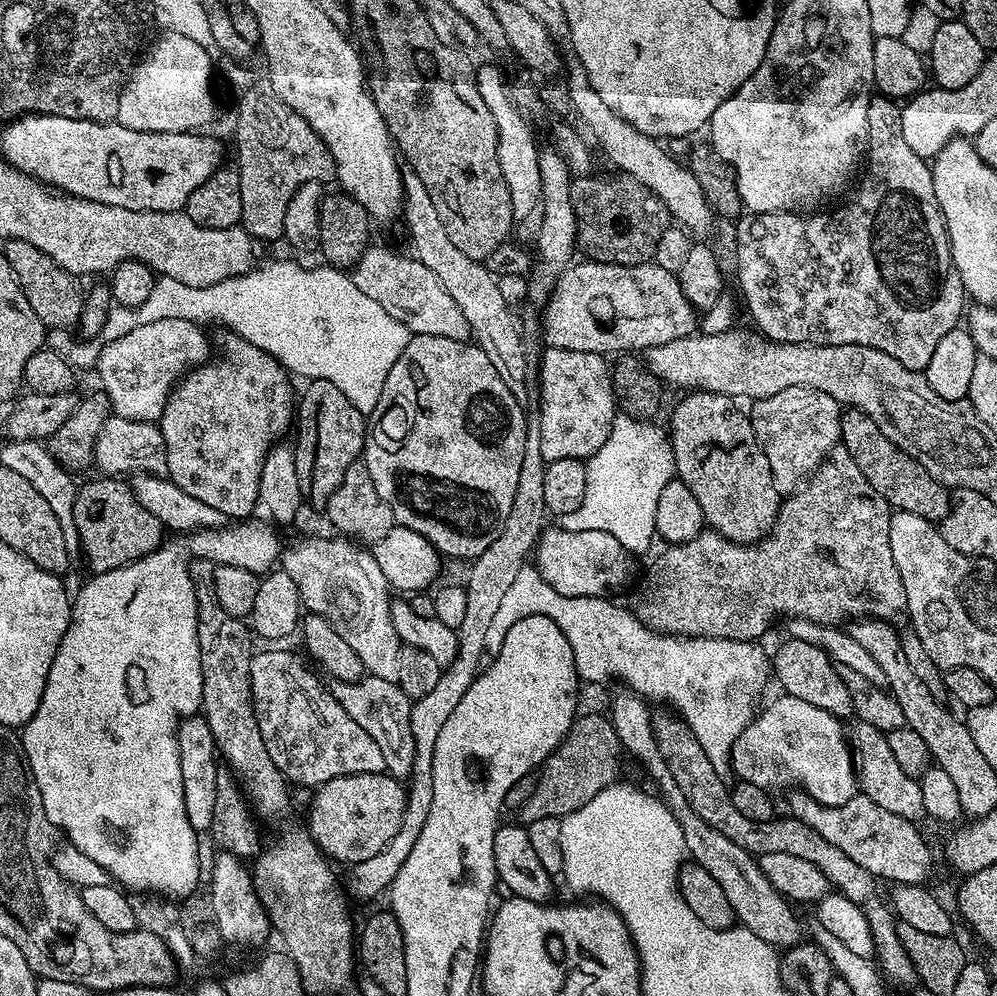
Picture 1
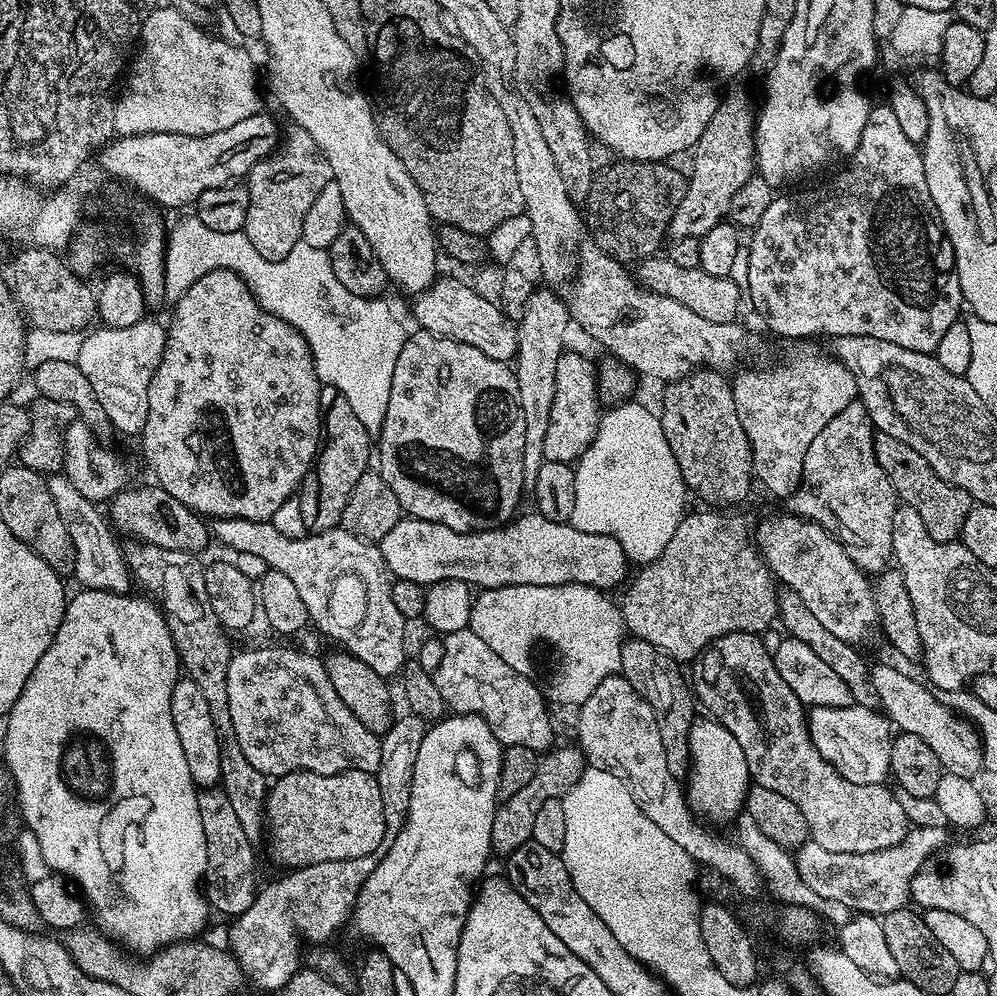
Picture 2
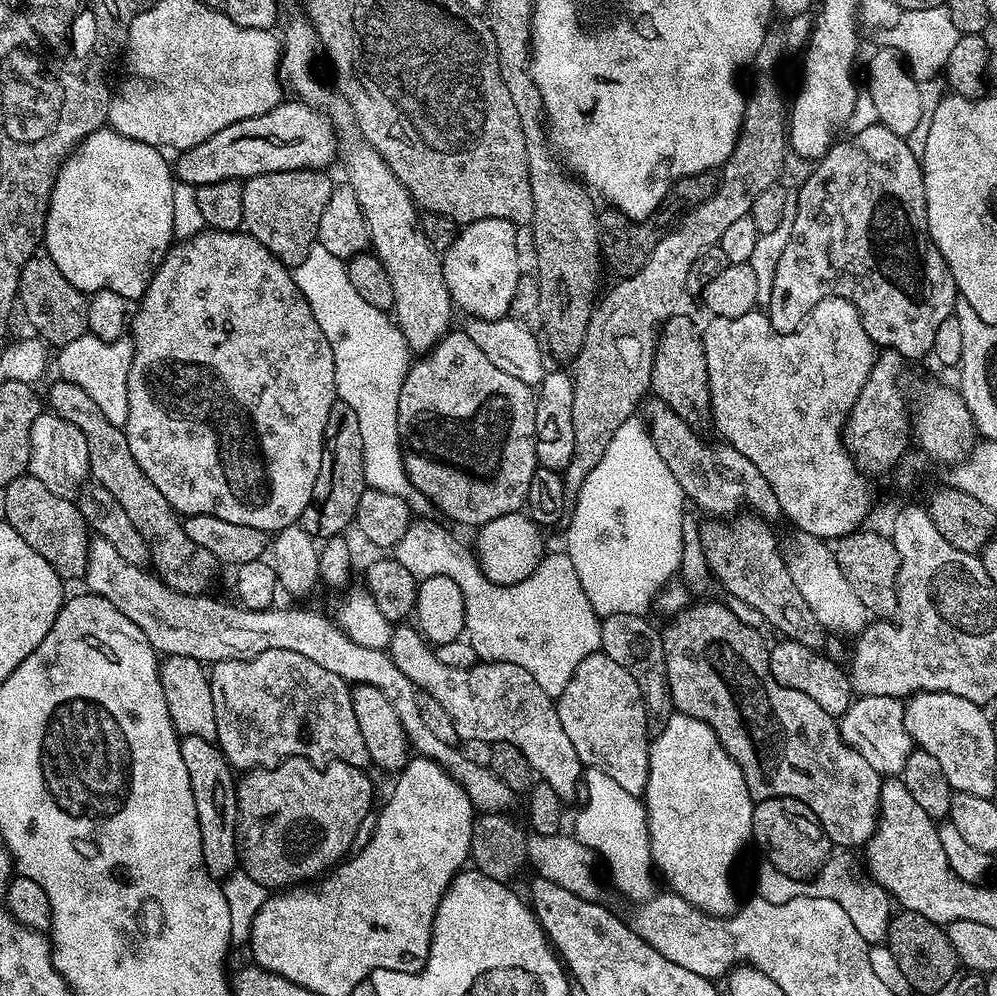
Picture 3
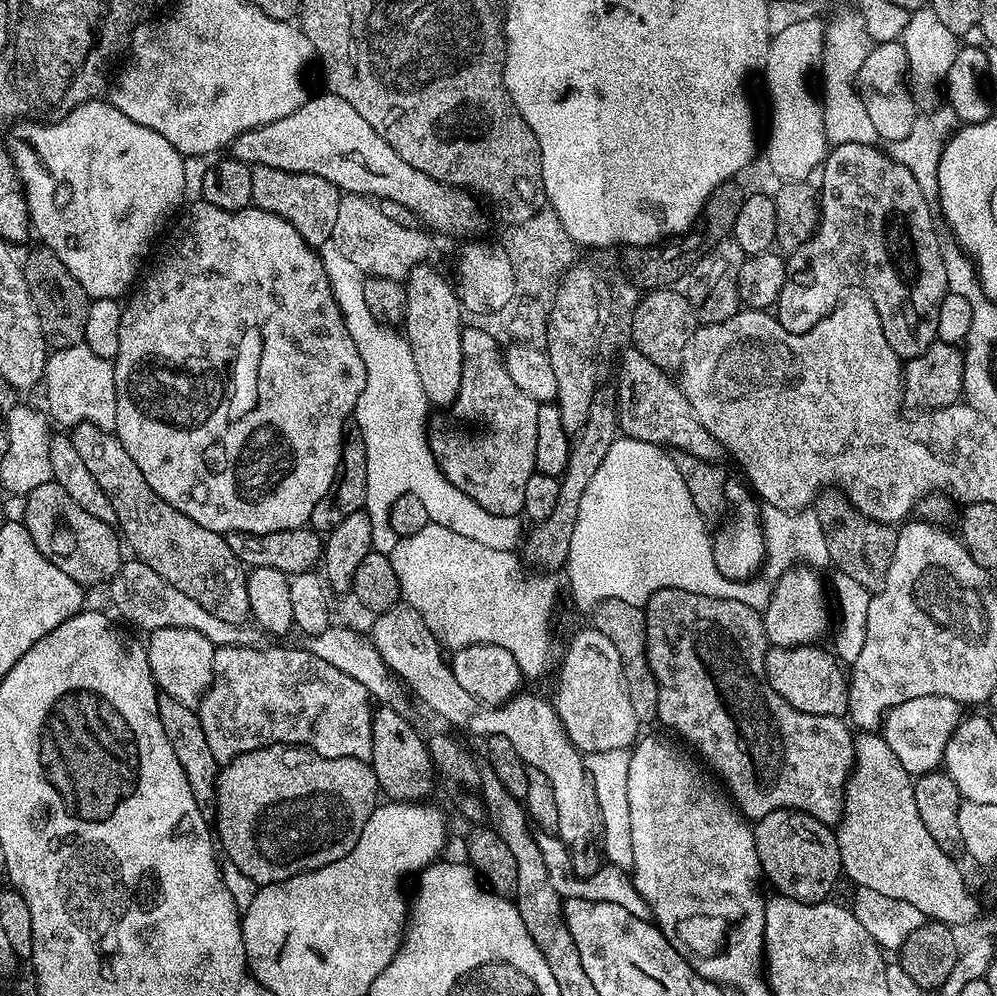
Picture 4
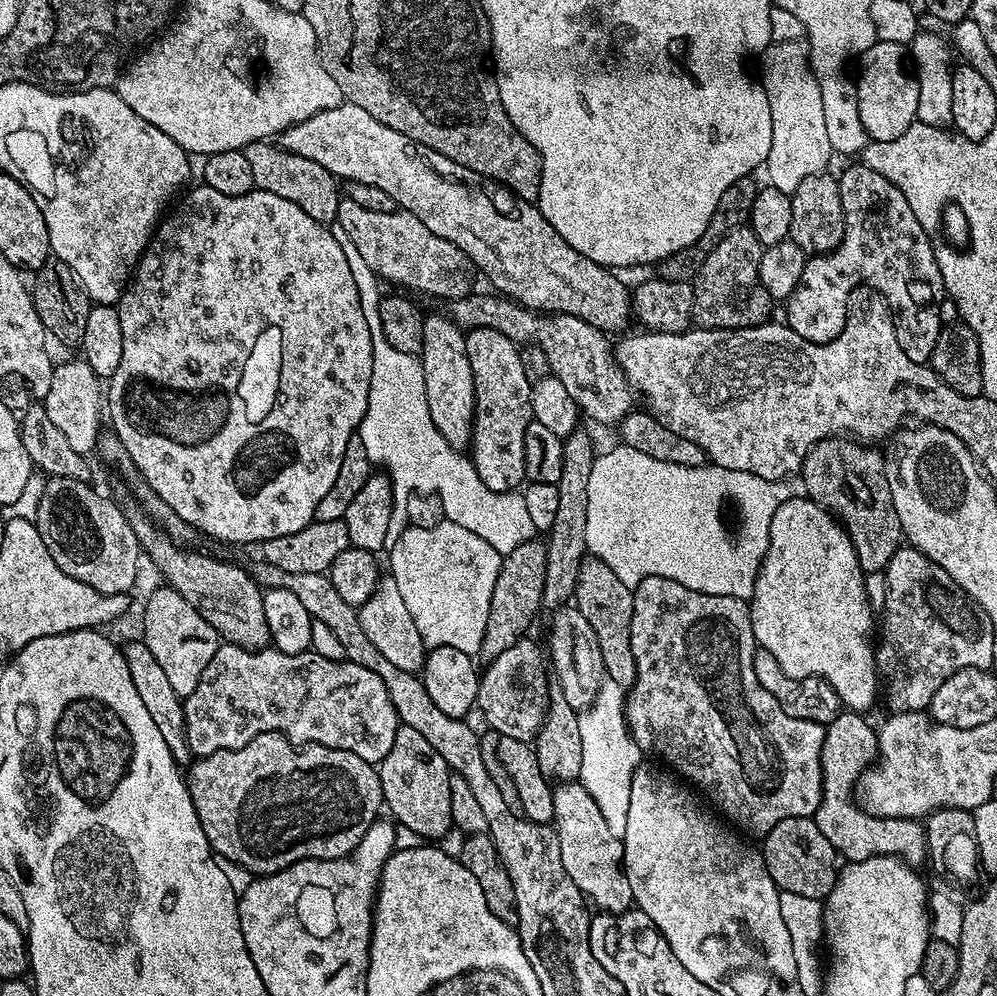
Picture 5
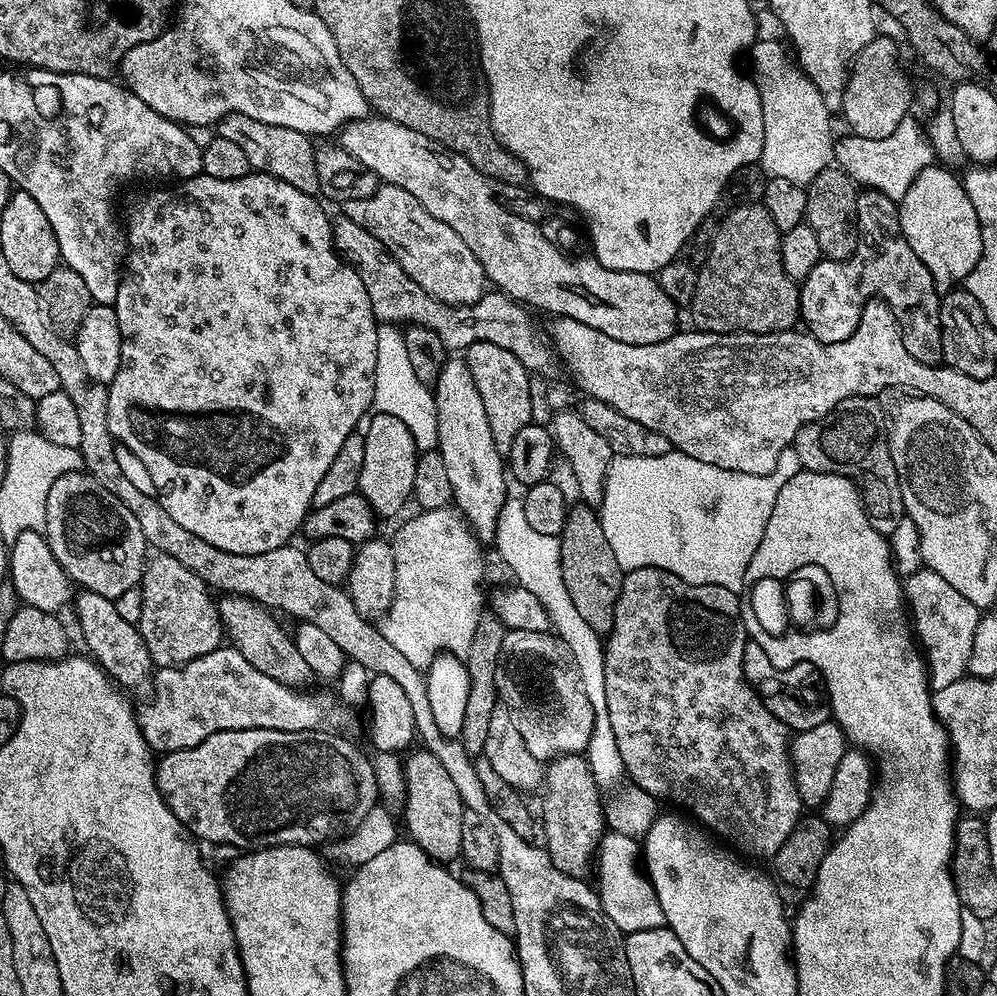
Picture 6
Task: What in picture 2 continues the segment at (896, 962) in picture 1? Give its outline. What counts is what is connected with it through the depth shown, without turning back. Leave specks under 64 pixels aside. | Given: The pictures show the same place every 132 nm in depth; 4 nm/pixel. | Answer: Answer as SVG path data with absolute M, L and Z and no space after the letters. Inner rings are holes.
M635 638L625 639L620 648L619 675L628 680L630 686L653 708L656 715L658 734L661 735L663 749L666 752L666 763L672 775L683 777L690 767L688 758L688 735L692 729L694 713L694 692L689 681L680 673L681 665L671 656L650 646L650 642Z

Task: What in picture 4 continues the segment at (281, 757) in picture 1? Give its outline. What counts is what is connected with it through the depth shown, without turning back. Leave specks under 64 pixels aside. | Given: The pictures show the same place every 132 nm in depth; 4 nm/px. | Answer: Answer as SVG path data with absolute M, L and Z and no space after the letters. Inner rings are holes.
M226 644L216 648L214 654L214 670L212 671L212 684L206 690L206 694L200 700L198 715L202 731L206 733L206 746L210 746L210 754L214 754L217 765L223 766L236 756L246 754L250 750L265 748L268 744L299 744L301 748L308 748L311 752L317 752L326 758L354 758L355 760L371 761L374 750L374 738L372 737L372 714L374 701L368 695L366 686L350 678L350 674L342 674L330 662L322 662L314 653L308 651L307 647L300 648L239 648L236 644Z

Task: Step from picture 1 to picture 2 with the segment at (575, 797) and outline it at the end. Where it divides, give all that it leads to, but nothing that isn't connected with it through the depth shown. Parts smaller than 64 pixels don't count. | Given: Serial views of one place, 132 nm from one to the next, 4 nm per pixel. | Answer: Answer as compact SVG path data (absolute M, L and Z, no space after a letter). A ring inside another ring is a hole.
M553 747L540 760L533 780L523 790L518 790L518 794L510 794L510 798L500 800L497 803L494 826L492 827L493 853L497 857L500 855L500 858L506 858L511 852L518 850L518 846L529 843L534 830L534 814L538 814L542 802L563 798L570 790L570 786L574 786L574 782L578 782L578 778L584 773L585 767L586 761L579 747Z

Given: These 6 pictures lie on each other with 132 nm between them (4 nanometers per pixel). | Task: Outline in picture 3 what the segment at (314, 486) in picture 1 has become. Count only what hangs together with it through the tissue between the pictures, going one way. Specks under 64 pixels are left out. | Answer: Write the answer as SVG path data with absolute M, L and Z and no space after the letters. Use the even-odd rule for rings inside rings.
M337 399L336 404L330 410L330 418L326 422L324 458L326 483L323 486L317 486L314 490L312 500L306 506L302 517L302 527L313 538L319 538L325 542L332 536L347 533L347 528L353 527L358 510L358 498L362 498L366 487L362 433L358 431L358 417L354 415L353 408L342 399Z

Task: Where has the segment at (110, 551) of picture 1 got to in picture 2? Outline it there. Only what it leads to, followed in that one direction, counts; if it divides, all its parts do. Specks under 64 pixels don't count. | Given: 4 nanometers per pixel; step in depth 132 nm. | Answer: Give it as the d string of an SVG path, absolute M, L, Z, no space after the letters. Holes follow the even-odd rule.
M149 482L141 488L125 488L123 492L112 497L110 507L110 523L113 529L120 534L125 532L133 541L162 546L162 550L182 550L193 554L203 553L203 548L210 543L209 525L197 513L182 506L178 498L166 494L166 490L155 483Z

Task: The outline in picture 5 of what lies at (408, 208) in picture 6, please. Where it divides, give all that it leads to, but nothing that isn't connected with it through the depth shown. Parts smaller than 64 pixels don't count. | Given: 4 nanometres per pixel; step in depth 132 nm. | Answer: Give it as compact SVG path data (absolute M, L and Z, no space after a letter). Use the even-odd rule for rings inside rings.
M344 198L338 206L335 223L348 231L347 243L355 246L364 261L378 266L381 277L393 276L400 284L425 288L432 296L448 296L449 301L473 295L474 269L470 258L466 258L466 254L454 246L454 242L446 242L446 238L438 238L438 234L426 230L426 226L422 226L414 214L403 210L377 214L375 210L366 210Z

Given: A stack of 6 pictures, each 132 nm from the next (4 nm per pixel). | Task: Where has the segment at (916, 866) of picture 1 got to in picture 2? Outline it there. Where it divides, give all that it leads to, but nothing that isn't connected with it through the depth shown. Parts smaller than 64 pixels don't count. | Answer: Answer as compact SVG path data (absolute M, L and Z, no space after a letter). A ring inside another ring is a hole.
M735 632L713 640L696 657L691 668L690 684L699 707L701 704L711 719L726 726L726 730L738 738L751 783L766 786L766 790L774 790L790 798L790 802L802 810L802 818L806 818L811 843L823 846L826 850L834 850L834 854L870 854L874 850L898 846L908 837L910 822L893 789L888 789L884 784L850 782L842 778L842 774L838 774L838 770L834 770L834 766L830 766L822 754L818 754L808 733L806 705L798 698L798 694L794 694L794 690L790 690L790 686L786 686L786 682L782 682L772 661L772 653L766 650L763 639L757 633Z

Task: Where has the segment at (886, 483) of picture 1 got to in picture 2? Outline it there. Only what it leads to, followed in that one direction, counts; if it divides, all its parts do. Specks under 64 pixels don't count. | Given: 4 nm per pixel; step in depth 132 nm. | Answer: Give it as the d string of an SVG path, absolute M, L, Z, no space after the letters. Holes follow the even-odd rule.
M876 432L874 436L874 454L878 466L890 478L896 491L896 499L901 505L918 510L918 518L930 530L930 538L934 542L950 544L961 539L964 531L964 520L974 506L972 495L934 474L930 470L930 462L914 450L914 446L906 446L906 442L898 442L898 438L890 438L890 434Z

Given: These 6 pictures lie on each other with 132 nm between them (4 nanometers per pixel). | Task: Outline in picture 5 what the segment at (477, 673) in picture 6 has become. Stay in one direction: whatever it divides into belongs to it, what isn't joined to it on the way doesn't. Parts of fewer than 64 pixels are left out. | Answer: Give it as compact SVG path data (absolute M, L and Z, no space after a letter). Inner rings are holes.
M533 538L505 553L500 561L497 581L490 598L490 612L486 618L486 631L482 636L482 646L477 652L481 663L494 661L520 639L523 639L538 610L541 611L542 590L545 584L547 545Z

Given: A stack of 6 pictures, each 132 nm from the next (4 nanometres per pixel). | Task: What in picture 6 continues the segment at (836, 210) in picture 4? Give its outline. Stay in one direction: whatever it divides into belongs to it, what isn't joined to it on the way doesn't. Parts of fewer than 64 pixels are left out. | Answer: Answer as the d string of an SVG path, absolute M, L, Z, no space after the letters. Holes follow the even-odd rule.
M864 190L856 197L856 249L848 260L826 260L821 258L806 274L806 278L799 281L800 290L800 320L807 335L812 336L820 344L842 342L854 334L860 321L864 305L869 300L881 299L886 301L900 327L900 337L906 350L918 362L939 365L943 361L942 330L940 329L941 293L935 288L934 278L922 264L921 258L914 254L910 243L903 236L902 226L899 224L899 210L897 201L886 198L886 194Z

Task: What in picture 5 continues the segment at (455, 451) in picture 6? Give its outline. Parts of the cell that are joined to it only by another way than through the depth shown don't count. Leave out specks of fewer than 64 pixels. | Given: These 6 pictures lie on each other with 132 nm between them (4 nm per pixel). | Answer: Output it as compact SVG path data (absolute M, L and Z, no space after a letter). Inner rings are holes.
M446 314L425 315L422 326L422 350L418 359L426 382L426 406L430 406L430 418L434 418L438 434L446 438L451 448L467 449L472 442L476 399L474 374L470 370L470 358L466 358L465 329L459 328Z

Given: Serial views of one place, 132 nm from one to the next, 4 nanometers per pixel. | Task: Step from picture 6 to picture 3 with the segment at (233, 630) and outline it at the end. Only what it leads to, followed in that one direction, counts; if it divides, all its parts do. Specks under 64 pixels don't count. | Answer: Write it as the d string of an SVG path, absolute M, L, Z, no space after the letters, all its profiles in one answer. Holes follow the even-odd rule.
M63 378L57 379L57 381L57 384L48 392L48 400L46 396L47 407L55 412L58 418L78 426L78 430L82 430L82 434L86 434L88 470L91 479L95 483L101 484L106 490L110 490L110 494L114 494L114 498L122 506L122 510L126 510L130 522L134 522L134 530L138 530L138 534L142 534L142 538L146 542L151 567L156 567L155 575L165 586L174 592L181 592L183 596L199 596L207 593L211 589L208 587L211 586L212 579L216 576L216 568L218 569L218 561L214 558L214 554L210 554L210 550L202 550L202 546L198 546L198 542L190 542L176 509L170 506L170 502L166 502L166 498L162 498L158 486L154 486L150 482L150 478L146 478L146 474L142 474L142 466L138 466L138 462L134 462L134 454L130 454L130 446L126 442L123 428L114 426L114 422L110 422L110 418L106 418L106 414L102 414L102 410L98 410L94 398L90 398L80 386L74 386L72 382Z

